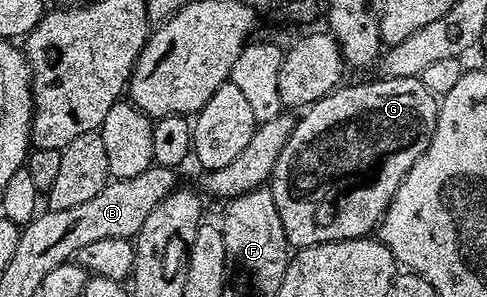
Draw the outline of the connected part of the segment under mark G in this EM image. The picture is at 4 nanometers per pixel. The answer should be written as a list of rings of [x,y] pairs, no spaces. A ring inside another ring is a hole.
[[[390,76],[379,79],[372,80],[369,84],[352,84],[349,88],[344,88],[345,86],[337,87],[336,91],[331,92],[329,96],[324,96],[311,105],[301,115],[305,115],[301,120],[297,119],[293,123],[292,133],[278,158],[276,169],[273,170],[270,181],[274,206],[278,206],[278,218],[282,218],[282,230],[293,249],[309,248],[315,244],[329,244],[335,240],[359,240],[375,233],[379,229],[380,222],[383,220],[396,191],[402,186],[408,171],[412,169],[420,156],[428,149],[428,143],[432,141],[432,135],[436,129],[438,114],[440,113],[438,97],[430,90],[426,90],[426,86],[420,81],[419,76],[407,76],[406,78]]]

